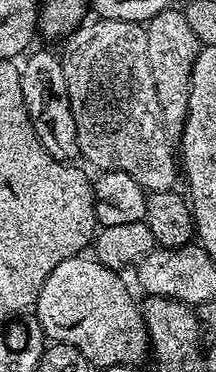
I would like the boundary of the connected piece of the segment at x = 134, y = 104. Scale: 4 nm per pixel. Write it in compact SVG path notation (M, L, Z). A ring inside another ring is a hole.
M98 18L97 23L86 22L77 28L72 35L64 40L65 51L60 52L61 64L63 65L63 77L67 81L67 97L71 105L71 113L75 117L75 133L79 141L79 155L86 159L91 166L97 167L98 172L122 171L127 177L135 177L139 185L150 191L168 191L174 188L176 179L179 179L179 163L175 158L175 147L169 138L163 133L161 114L159 113L159 101L155 97L155 81L151 78L151 65L147 61L147 33L145 27L131 21L119 21L118 19Z

